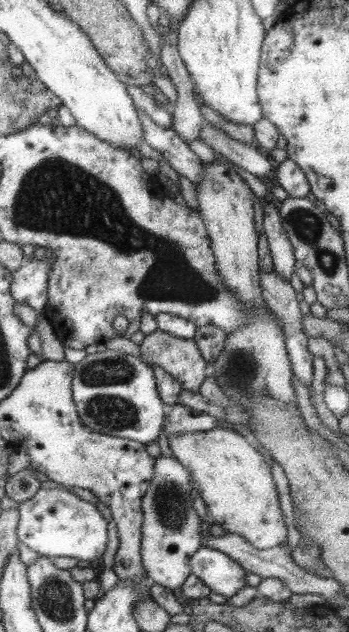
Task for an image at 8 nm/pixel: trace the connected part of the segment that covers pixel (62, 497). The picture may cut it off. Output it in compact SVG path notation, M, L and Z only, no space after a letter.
M40 488L30 499L20 503L19 521L16 527L17 538L27 545L33 554L54 557L73 557L80 561L89 561L98 567L98 557L102 556L108 543L107 521L96 505L85 501L78 495L62 488Z

